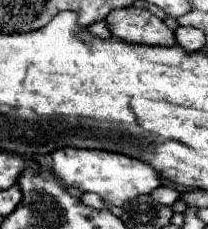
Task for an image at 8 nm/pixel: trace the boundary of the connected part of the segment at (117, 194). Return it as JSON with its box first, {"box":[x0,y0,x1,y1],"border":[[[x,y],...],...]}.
{"box":[51,148,163,206],"border":[[[61,148],[61,150],[55,150],[51,158],[53,158],[53,172],[67,186],[73,186],[81,192],[95,192],[103,200],[111,202],[113,206],[123,206],[125,202],[131,202],[141,194],[151,194],[155,188],[163,184],[161,176],[157,174],[157,170],[153,170],[153,166],[119,152]]]}

